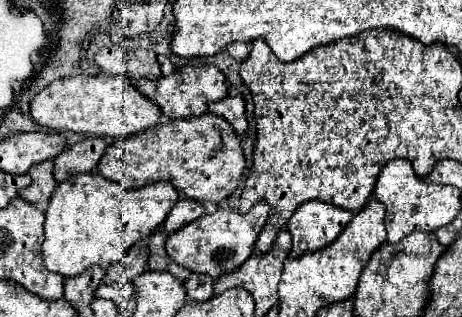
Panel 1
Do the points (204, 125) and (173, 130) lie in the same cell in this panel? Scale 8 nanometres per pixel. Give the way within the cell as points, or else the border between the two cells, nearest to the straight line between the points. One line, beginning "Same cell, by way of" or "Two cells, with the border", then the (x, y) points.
Same cell, by way of (188, 127)

